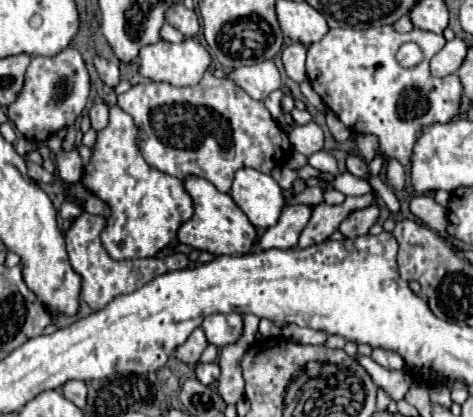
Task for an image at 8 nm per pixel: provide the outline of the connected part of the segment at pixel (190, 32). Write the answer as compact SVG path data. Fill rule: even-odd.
M182 3L172 5L166 11L166 23L170 23L172 27L176 27L186 37L194 37L198 33L198 29L200 29L196 13L192 9L186 9Z

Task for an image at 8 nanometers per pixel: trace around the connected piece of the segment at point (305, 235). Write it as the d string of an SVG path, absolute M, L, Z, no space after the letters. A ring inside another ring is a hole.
M368 193L362 197L346 197L346 201L342 205L326 205L326 203L314 205L312 217L310 217L308 225L304 227L304 231L300 233L300 241L298 241L296 249L324 243L338 229L338 225L348 217L348 213L352 213L354 209L364 209L372 203L374 203L374 195Z

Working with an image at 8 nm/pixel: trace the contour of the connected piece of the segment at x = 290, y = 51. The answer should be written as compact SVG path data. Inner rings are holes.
M292 43L282 51L282 61L286 67L286 73L290 79L294 79L296 83L306 81L306 45L302 43Z

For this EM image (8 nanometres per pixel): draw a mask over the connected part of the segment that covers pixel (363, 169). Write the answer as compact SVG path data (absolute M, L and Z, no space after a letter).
M348 155L348 159L346 159L346 169L352 173L352 175L356 175L356 177L368 177L368 167L366 167L366 161L362 159L362 157L358 157L358 155Z

